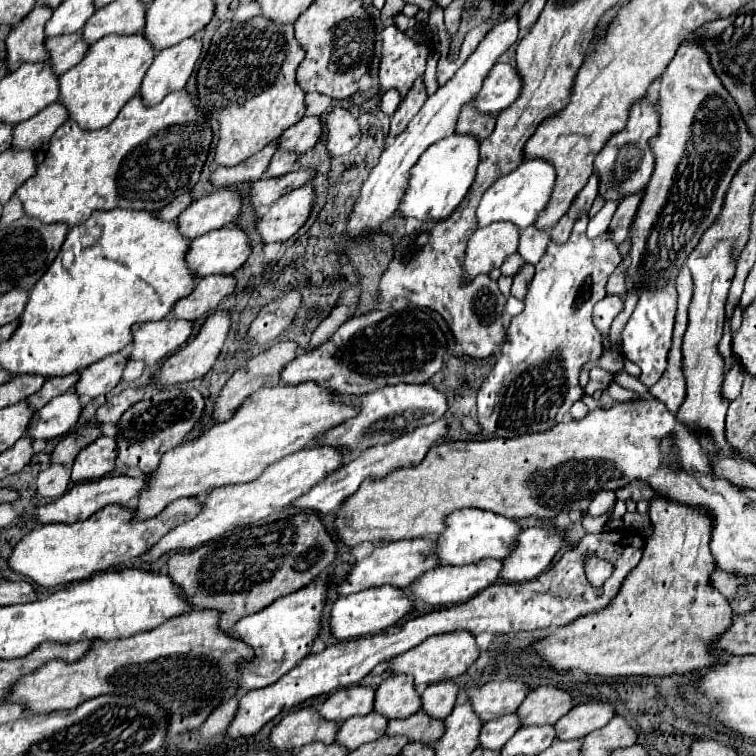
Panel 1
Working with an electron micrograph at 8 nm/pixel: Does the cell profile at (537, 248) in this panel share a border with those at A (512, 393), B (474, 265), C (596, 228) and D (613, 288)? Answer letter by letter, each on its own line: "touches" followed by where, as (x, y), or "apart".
A: touches (543, 253)
B: touches (518, 240)
C: apart
D: apart

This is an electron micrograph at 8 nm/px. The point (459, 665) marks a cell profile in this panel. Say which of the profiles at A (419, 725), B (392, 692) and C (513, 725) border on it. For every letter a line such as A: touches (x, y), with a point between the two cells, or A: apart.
A: apart
B: touches (406, 673)
C: apart

